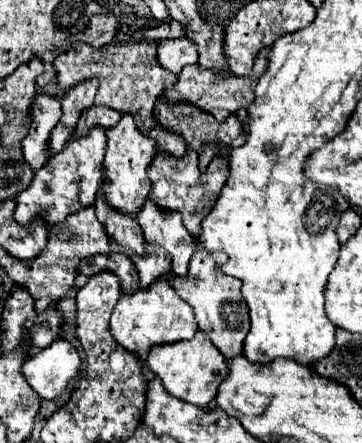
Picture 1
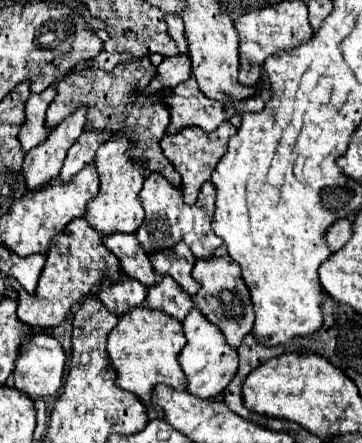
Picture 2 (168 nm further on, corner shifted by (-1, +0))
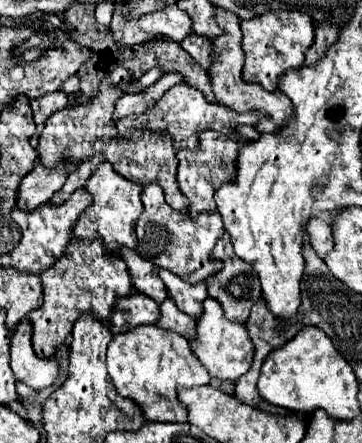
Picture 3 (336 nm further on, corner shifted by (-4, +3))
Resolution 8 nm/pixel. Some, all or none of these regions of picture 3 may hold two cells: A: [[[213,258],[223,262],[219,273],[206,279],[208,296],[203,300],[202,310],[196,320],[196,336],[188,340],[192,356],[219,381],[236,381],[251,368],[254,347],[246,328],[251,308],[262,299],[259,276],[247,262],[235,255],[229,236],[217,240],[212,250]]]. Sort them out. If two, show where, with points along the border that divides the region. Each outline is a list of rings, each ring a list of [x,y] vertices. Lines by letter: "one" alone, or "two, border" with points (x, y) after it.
A: two, border (208, 296), (211, 296), (218, 303), (223, 311), (223, 315), (227, 319), (245, 324)

